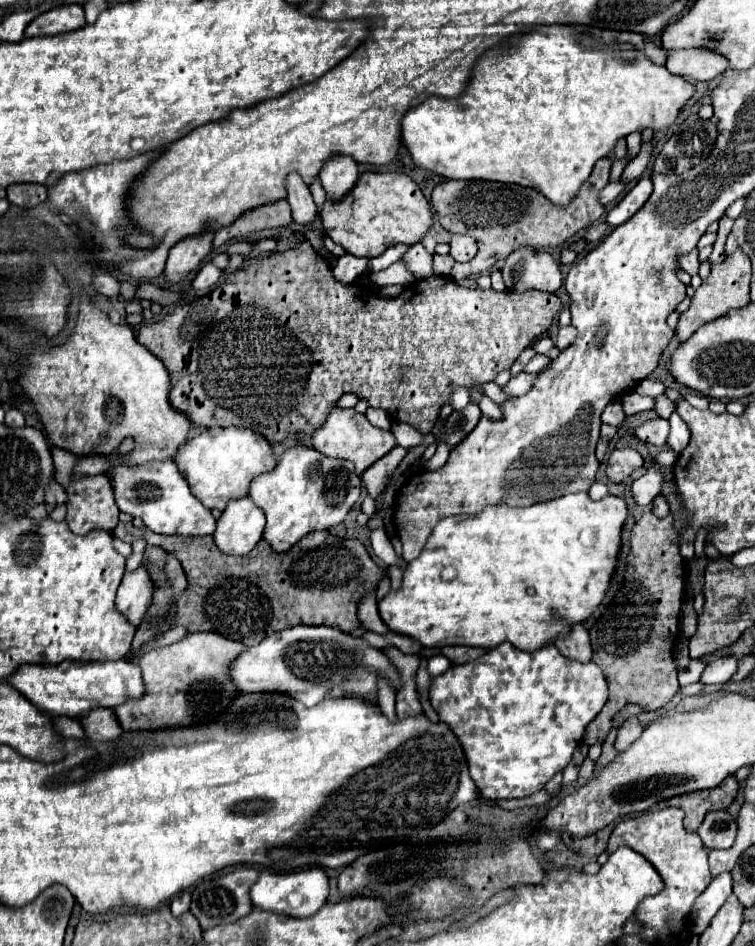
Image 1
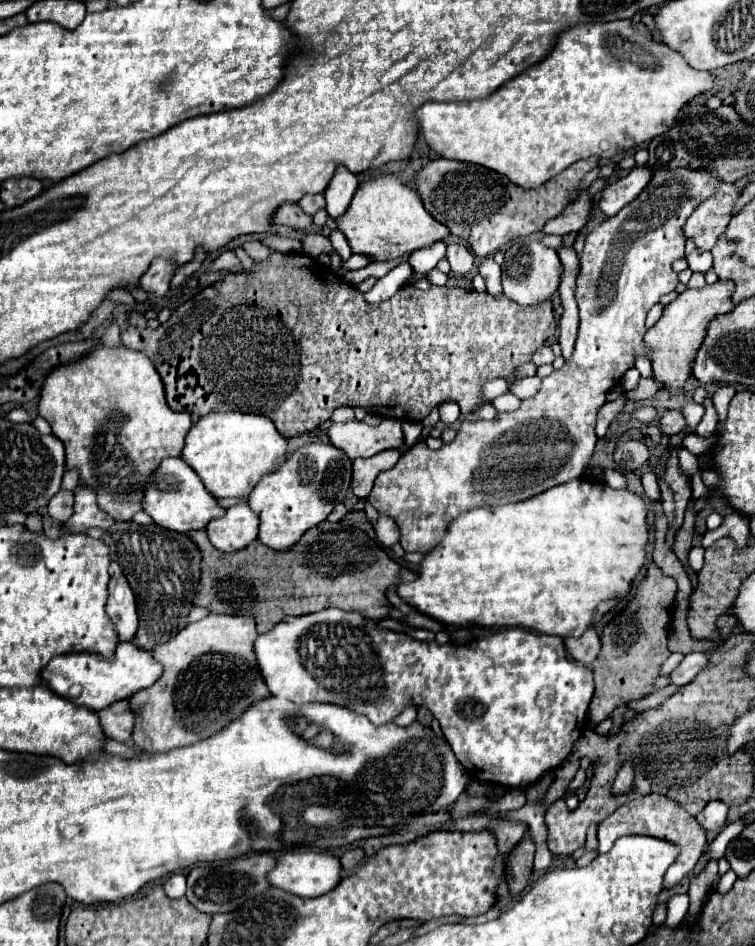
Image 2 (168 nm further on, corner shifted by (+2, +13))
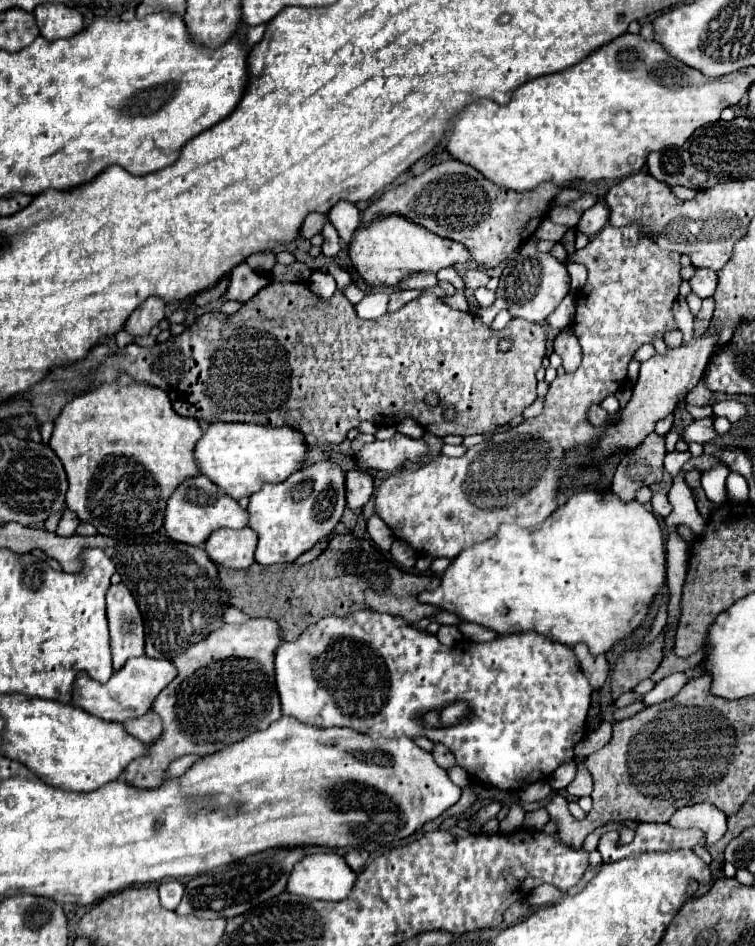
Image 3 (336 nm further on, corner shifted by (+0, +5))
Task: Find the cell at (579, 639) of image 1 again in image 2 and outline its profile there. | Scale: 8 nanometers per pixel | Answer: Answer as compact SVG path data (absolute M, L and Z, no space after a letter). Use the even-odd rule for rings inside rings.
M591 628L581 638L565 638L565 648L575 660L583 664L591 664L601 650L601 642L597 632Z

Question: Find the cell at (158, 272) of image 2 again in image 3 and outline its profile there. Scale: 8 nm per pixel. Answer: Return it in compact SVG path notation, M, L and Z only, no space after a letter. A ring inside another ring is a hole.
M149 296L141 306L135 308L135 312L129 316L125 330L131 336L145 336L149 330L165 316L165 300L157 296Z

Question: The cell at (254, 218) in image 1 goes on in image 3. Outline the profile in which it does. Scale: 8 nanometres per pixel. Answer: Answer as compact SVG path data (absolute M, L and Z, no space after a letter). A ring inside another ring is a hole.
M309 214L309 216L305 218L305 222L303 222L301 230L299 230L299 236L307 238L307 240L309 240L309 238L313 238L315 234L319 234L319 232L321 232L323 222L325 222L325 216L323 216L323 214Z

